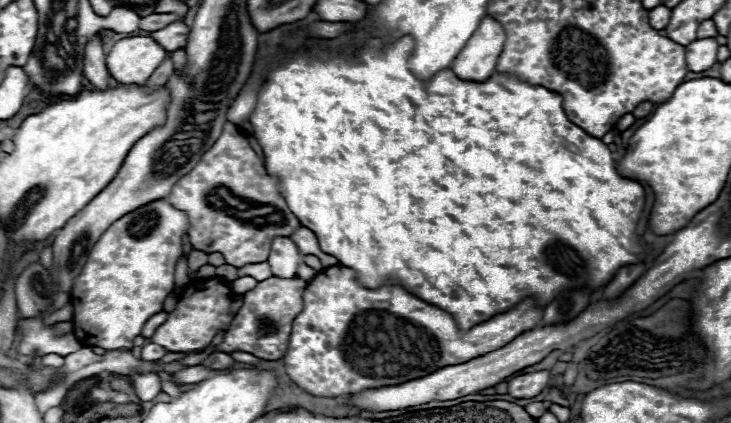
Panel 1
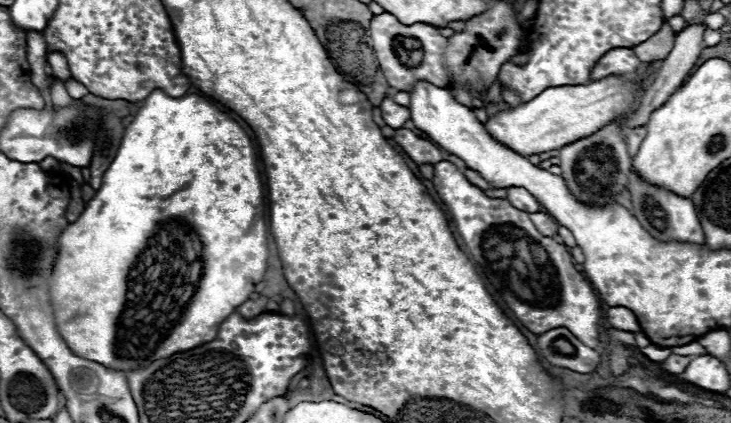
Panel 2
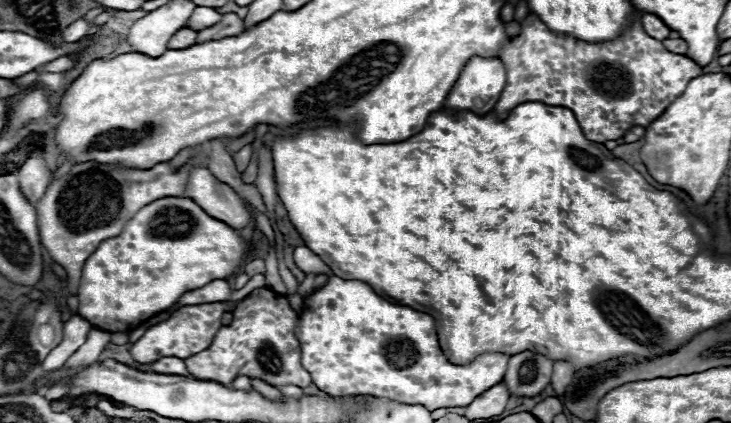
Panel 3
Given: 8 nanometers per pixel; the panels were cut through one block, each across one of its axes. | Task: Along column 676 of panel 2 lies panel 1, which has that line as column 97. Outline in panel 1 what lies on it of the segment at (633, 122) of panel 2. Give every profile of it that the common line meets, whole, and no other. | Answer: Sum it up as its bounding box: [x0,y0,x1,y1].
[84,34,108,90]

